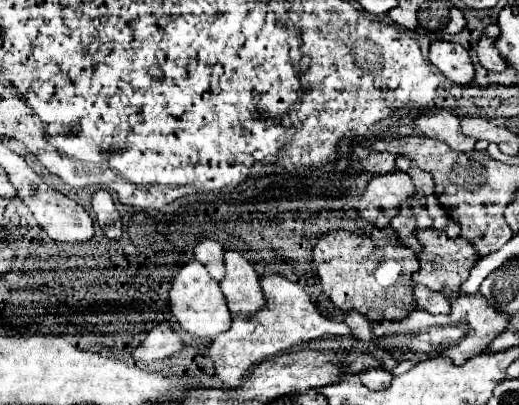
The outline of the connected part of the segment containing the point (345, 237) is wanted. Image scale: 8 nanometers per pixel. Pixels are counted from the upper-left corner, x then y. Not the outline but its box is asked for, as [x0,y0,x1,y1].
[314,227,420,321]

